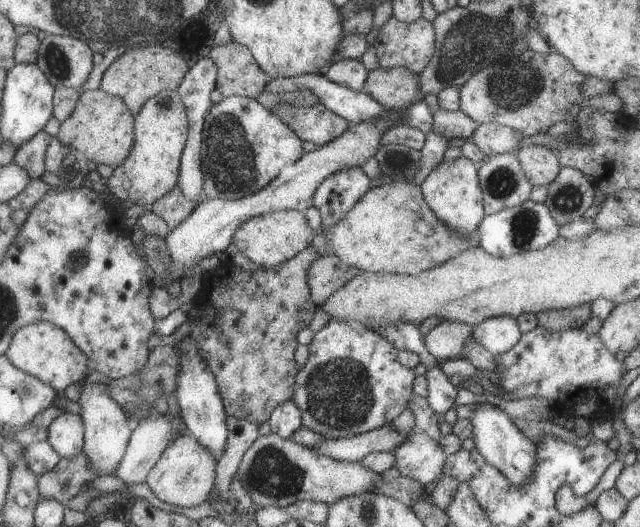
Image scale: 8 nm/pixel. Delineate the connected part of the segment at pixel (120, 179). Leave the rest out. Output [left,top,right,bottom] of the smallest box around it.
[108,90,189,207]

